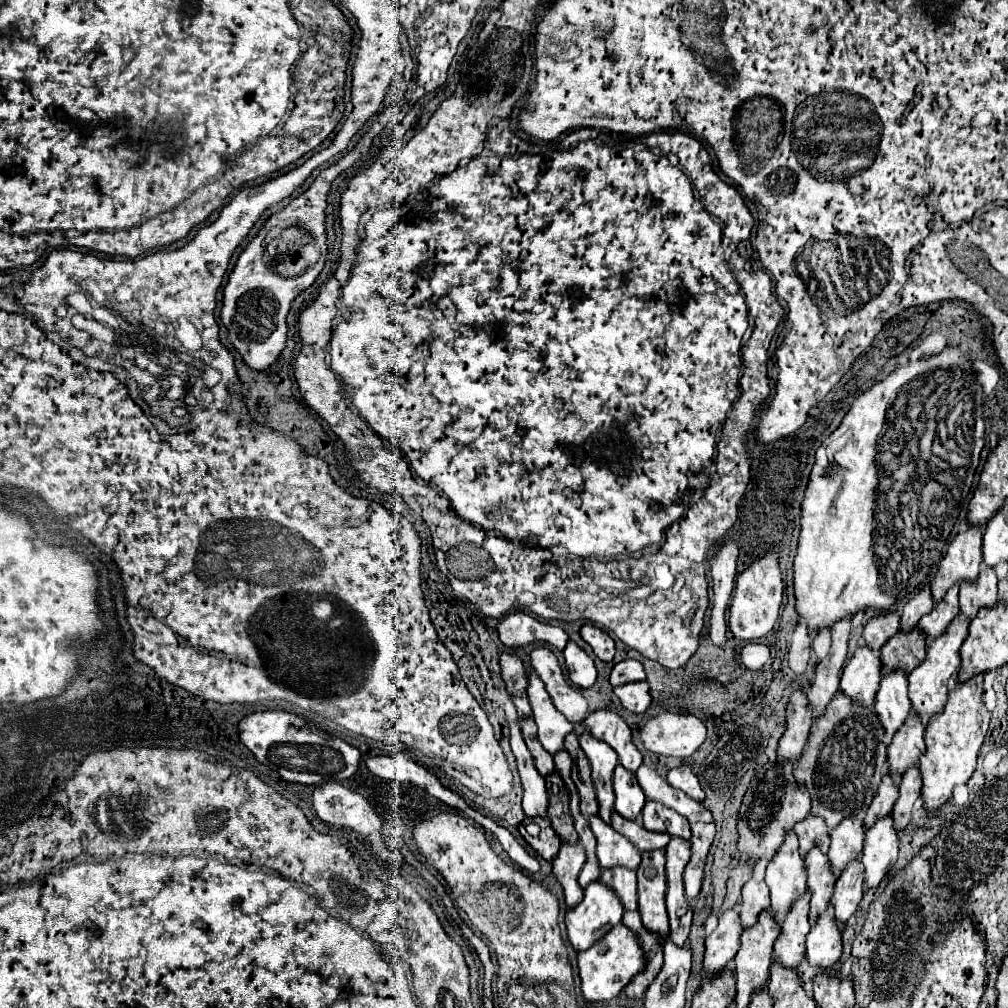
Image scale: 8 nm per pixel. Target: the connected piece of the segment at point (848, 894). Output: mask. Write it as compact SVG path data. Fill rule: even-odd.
M851 860L851 864L843 868L835 884L835 894L831 898L839 924L847 922L855 914L861 898L863 898L863 864L861 860Z

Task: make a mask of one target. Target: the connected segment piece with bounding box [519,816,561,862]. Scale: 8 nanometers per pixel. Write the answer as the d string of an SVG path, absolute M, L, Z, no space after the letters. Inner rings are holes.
M539 816L539 818L533 818L533 822L539 824L541 828L541 834L539 836L529 836L525 832L525 824L519 824L519 832L521 836L545 858L545 860L553 860L557 856L557 850L561 846L561 838L555 834L555 830L551 828L551 822L547 820L547 816Z

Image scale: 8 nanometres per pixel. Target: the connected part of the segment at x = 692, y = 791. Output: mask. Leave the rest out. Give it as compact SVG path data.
M679 766L679 768L669 770L667 782L669 782L673 788L683 790L687 796L691 796L691 798L695 798L695 800L699 800L699 802L703 802L703 798L705 798L705 792L701 790L699 780L697 780L697 776L691 772L689 766Z

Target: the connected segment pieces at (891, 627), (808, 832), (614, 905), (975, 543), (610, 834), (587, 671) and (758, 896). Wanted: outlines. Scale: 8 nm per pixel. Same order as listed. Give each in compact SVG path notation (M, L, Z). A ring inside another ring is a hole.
M895 610L881 612L873 616L865 628L863 628L863 640L867 646L873 648L873 652L879 652L889 636L893 636L899 630L899 614Z
M809 814L799 824L795 824L793 830L795 830L795 834L799 838L799 844L801 844L799 852L807 854L809 848L813 848L813 846L819 846L823 852L827 852L827 848L829 848L829 830L827 830L823 818Z
M595 880L585 888L583 900L565 912L569 942L577 952L581 952L619 924L621 916L623 904L617 894Z
M969 526L949 542L947 552L939 560L937 574L931 582L935 602L943 600L951 584L963 584L963 580L977 580L983 562L981 540L983 540L983 528Z
M591 816L589 826L597 838L597 858L601 868L625 866L637 870L641 852L623 834L615 832L609 824L603 824L599 816Z
M567 642L565 650L565 666L569 670L569 680L577 686L577 688L591 688L595 684L597 678L597 670L593 664L593 658L587 656L575 642Z
M747 880L743 890L741 890L741 906L739 906L739 916L743 922L743 928L749 928L755 924L759 912L763 908L769 908L769 888L763 880Z

